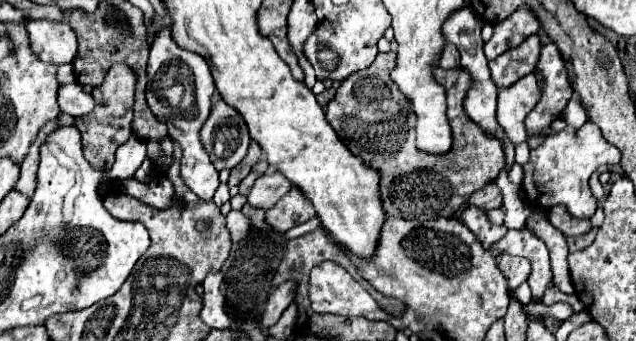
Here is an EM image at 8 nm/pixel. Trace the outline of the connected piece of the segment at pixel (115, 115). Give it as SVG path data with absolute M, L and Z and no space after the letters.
M114 64L102 86L92 90L94 96L94 110L90 114L84 114L82 118L74 118L74 126L82 134L82 150L84 158L94 166L94 170L108 172L114 164L114 152L118 146L124 144L132 136L134 84L136 76L126 64Z

